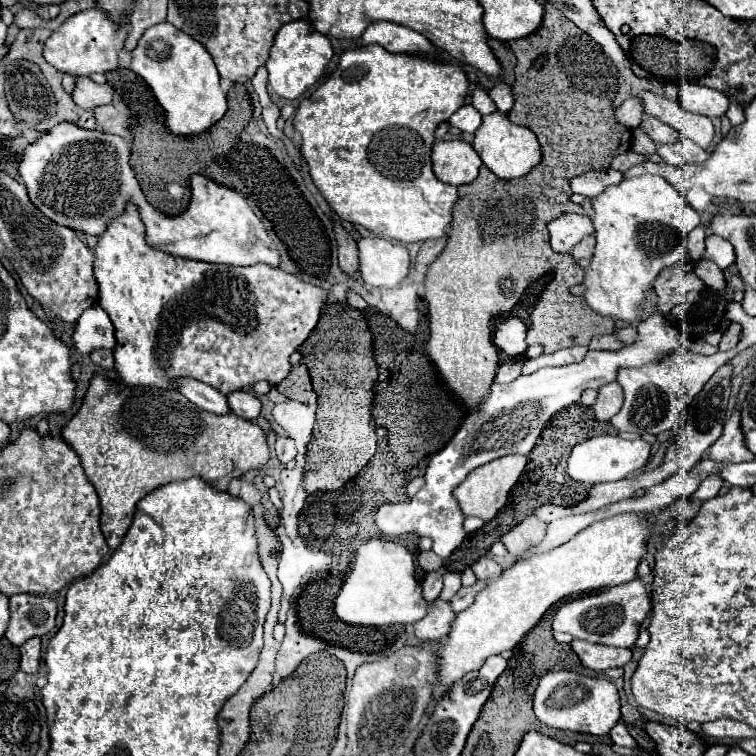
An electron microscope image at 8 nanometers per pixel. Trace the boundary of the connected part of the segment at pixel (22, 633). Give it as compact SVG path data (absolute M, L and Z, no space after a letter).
M14 594L10 598L10 624L6 638L14 646L22 646L32 636L44 636L54 628L56 600L36 594Z

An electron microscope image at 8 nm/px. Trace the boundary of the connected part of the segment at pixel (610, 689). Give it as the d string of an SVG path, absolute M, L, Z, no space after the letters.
M548 672L542 676L534 692L534 714L546 726L594 736L608 736L622 716L618 690L610 680L602 676L588 678L576 672Z

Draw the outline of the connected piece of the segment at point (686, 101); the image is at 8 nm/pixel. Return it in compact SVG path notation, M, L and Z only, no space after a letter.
M682 82L680 84L678 102L688 112L704 114L708 118L724 116L724 112L728 110L728 104L730 104L726 94L722 94L722 92L714 90L714 88L694 84L694 82Z

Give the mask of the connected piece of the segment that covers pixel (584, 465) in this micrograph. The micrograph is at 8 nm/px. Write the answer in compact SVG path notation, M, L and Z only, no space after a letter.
M594 436L590 442L576 444L570 458L568 458L568 476L576 482L584 484L600 484L600 482L614 482L628 478L630 474L642 470L646 462L650 460L650 444L642 438L636 440L624 440L618 436Z

